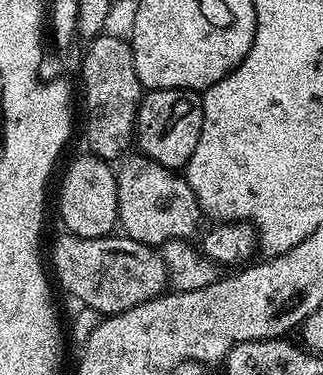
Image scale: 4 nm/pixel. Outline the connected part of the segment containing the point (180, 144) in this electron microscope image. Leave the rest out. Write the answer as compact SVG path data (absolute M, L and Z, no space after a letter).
M152 89L144 92L135 120L134 144L144 157L161 163L167 169L182 170L201 139L203 98L193 89Z

